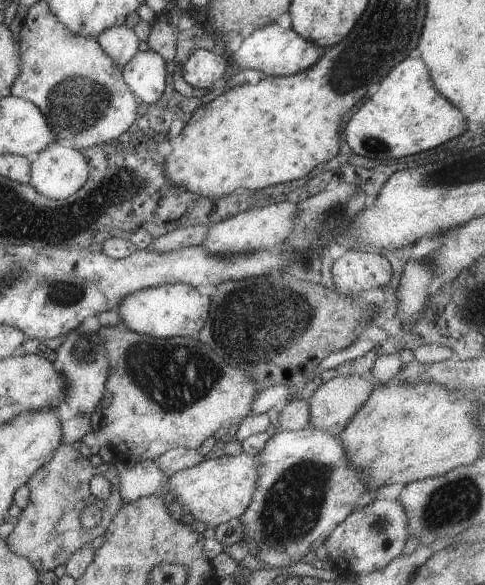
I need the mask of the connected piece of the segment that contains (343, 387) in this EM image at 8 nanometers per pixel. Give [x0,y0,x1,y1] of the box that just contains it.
[307,374,375,437]

